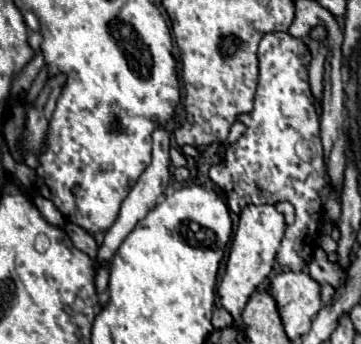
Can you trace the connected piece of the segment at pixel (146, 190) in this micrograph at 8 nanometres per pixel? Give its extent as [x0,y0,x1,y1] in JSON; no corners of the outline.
[97,128,171,262]

